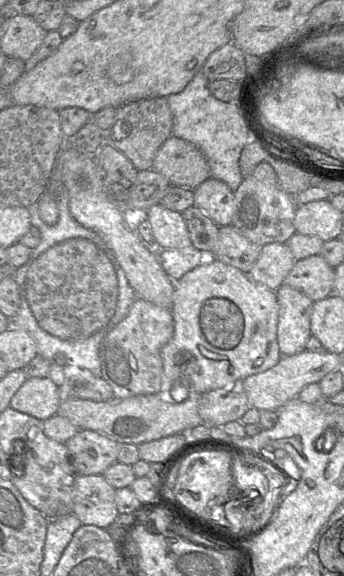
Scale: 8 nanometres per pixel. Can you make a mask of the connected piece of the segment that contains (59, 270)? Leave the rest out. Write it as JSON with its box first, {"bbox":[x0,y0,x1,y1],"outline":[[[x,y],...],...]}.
{"bbox":[22,238,118,340],"outline":[[[72,238],[50,247],[33,261],[22,295],[43,330],[62,340],[84,340],[104,328],[115,314],[118,279],[103,251],[87,239]]]}

